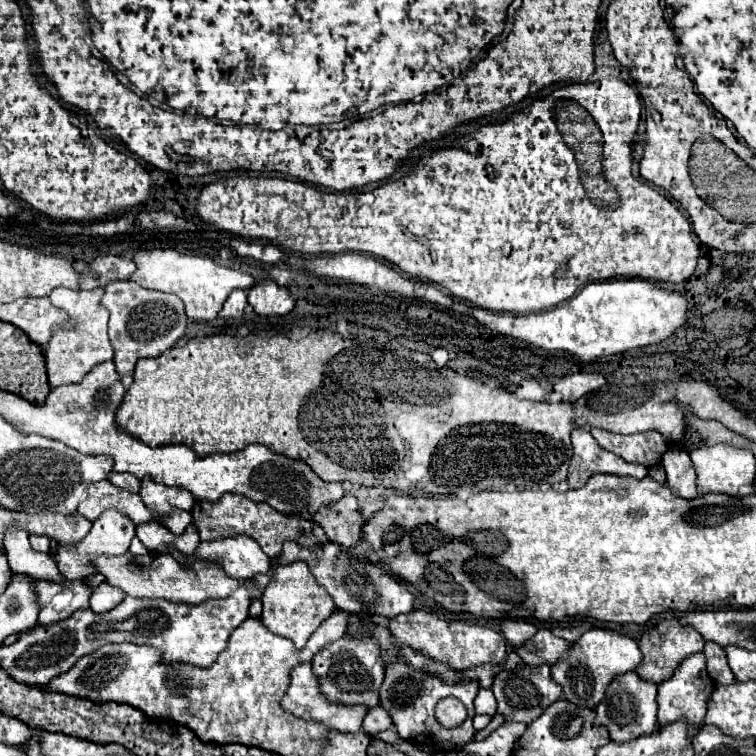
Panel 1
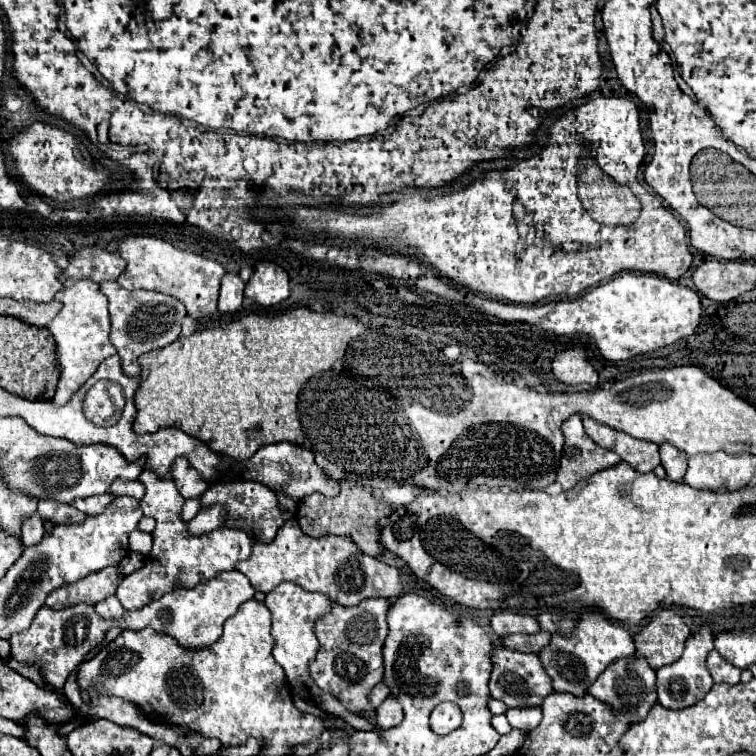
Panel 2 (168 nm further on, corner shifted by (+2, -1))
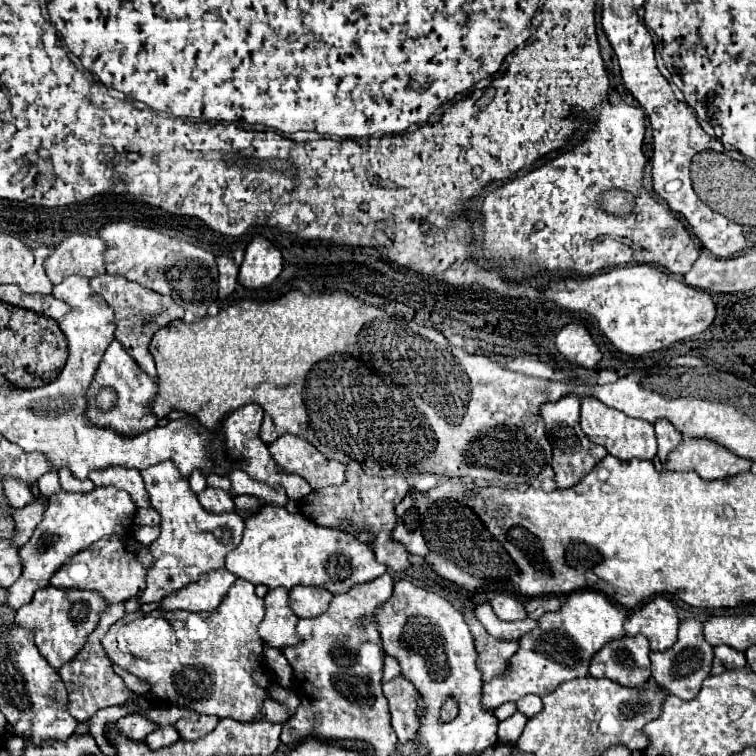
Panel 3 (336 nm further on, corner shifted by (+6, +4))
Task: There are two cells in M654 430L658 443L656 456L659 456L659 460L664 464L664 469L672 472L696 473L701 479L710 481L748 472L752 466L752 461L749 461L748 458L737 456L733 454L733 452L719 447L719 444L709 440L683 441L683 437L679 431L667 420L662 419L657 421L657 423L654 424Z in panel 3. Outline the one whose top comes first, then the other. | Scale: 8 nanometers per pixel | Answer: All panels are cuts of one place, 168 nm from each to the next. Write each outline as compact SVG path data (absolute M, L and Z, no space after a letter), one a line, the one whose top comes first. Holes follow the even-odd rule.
M659 420L654 424L658 451L656 456L665 465L669 454L682 444L683 437L667 420Z
M709 440L682 441L682 444L673 450L664 469L675 473L696 473L701 479L710 481L728 478L748 472L752 461L737 456L719 447L719 444Z

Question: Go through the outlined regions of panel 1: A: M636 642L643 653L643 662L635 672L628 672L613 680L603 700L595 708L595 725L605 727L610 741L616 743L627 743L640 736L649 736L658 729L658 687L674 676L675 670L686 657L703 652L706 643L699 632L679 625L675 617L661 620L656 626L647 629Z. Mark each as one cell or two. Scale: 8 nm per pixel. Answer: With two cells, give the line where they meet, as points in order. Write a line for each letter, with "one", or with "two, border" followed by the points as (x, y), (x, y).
A: two, border (634, 672), (643, 679), (658, 686)

